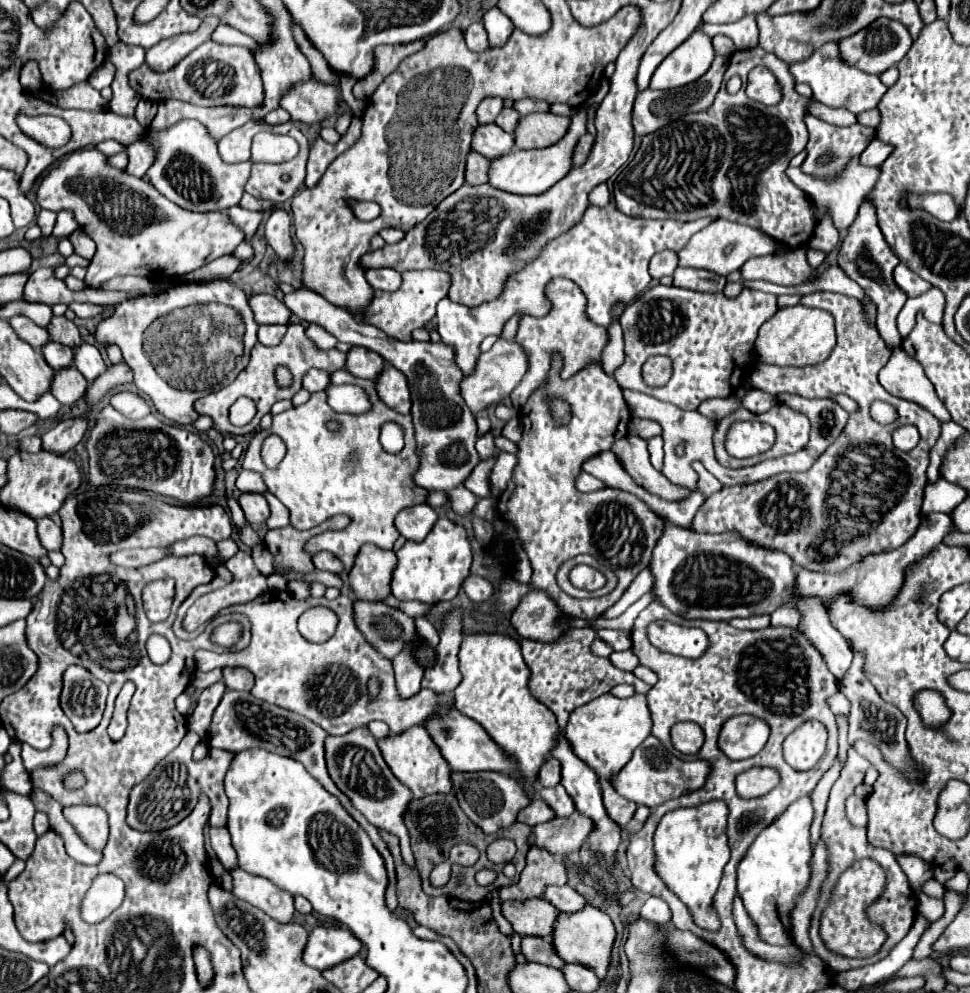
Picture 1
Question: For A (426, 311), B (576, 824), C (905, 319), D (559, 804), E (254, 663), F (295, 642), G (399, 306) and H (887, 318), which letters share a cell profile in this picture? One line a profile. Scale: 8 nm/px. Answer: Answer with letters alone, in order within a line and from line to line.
A G
B
C
D
E F
H

